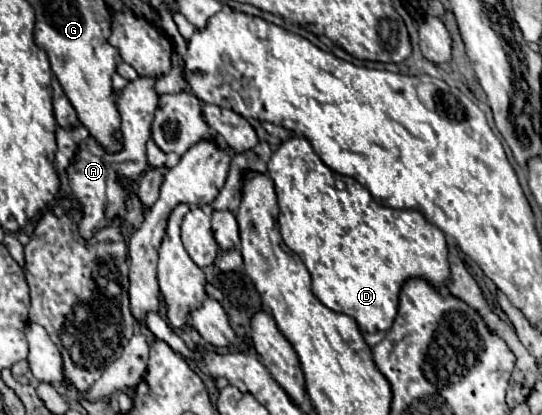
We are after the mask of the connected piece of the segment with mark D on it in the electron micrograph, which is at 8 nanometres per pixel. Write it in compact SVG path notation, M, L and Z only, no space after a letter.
M291 137L271 155L267 173L275 183L279 203L279 225L285 245L295 251L313 279L315 297L329 309L357 319L365 333L387 331L393 325L399 303L399 289L411 277L423 277L435 287L445 287L449 277L445 235L431 225L417 209L391 209L377 203L371 193L353 177L331 171L313 151L305 137Z

